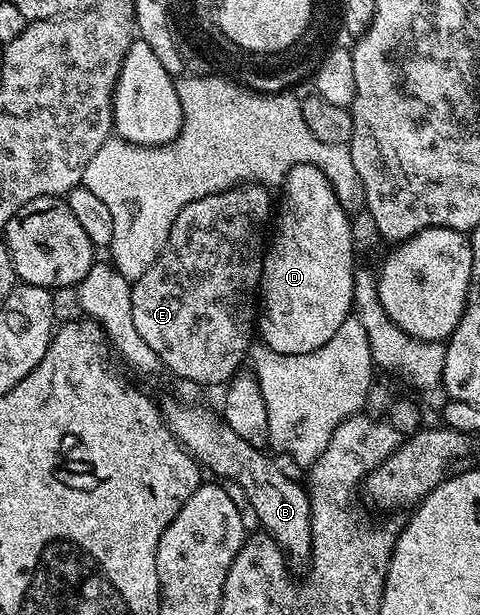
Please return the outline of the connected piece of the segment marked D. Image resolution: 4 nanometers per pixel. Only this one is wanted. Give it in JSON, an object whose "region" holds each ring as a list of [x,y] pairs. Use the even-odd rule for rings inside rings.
{"region":[[[298,164],[289,171],[280,184],[281,190],[286,190],[286,200],[276,207],[276,223],[278,219],[278,228],[273,228],[272,238],[269,240],[268,246],[264,251],[262,260],[262,281],[260,284],[260,315],[257,320],[256,331],[260,336],[261,342],[268,349],[272,349],[276,353],[284,353],[285,355],[299,355],[300,353],[312,353],[312,349],[320,349],[320,345],[324,345],[328,341],[332,341],[336,329],[340,329],[340,325],[344,325],[346,319],[351,318],[352,308],[354,306],[354,272],[356,270],[356,262],[354,263],[354,255],[356,256],[356,248],[352,241],[352,229],[350,228],[351,216],[343,209],[341,201],[337,199],[336,193],[333,191],[332,185],[329,183],[328,177],[317,168],[315,164]]]}

